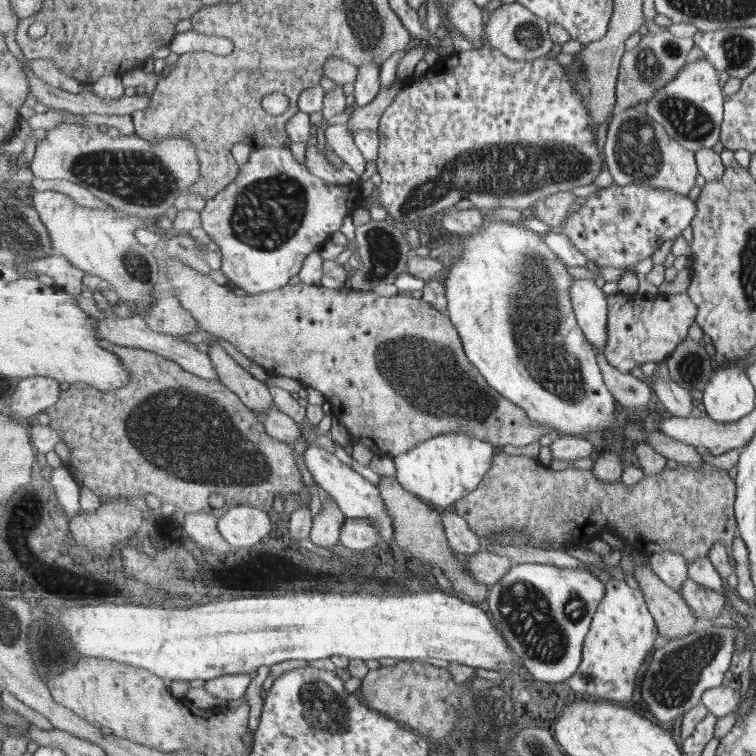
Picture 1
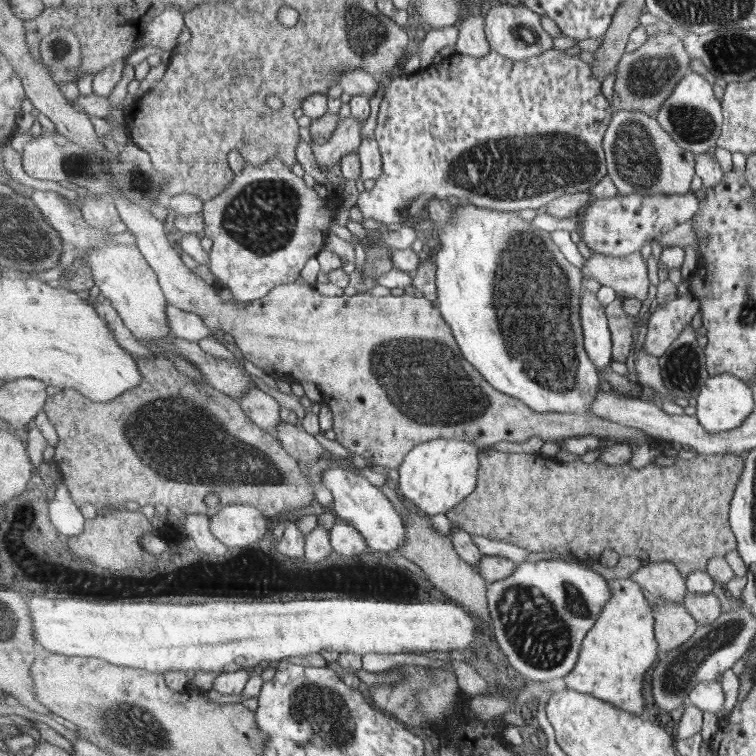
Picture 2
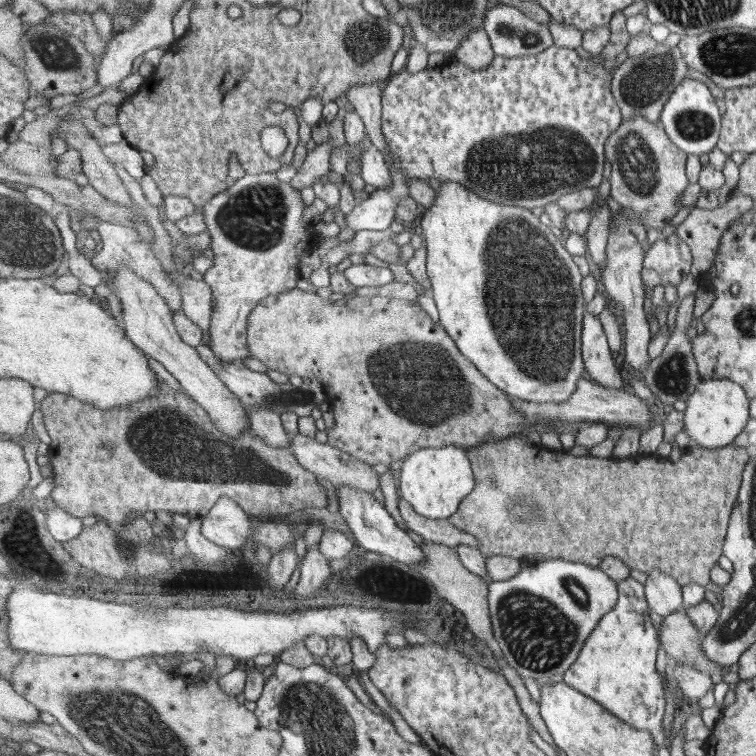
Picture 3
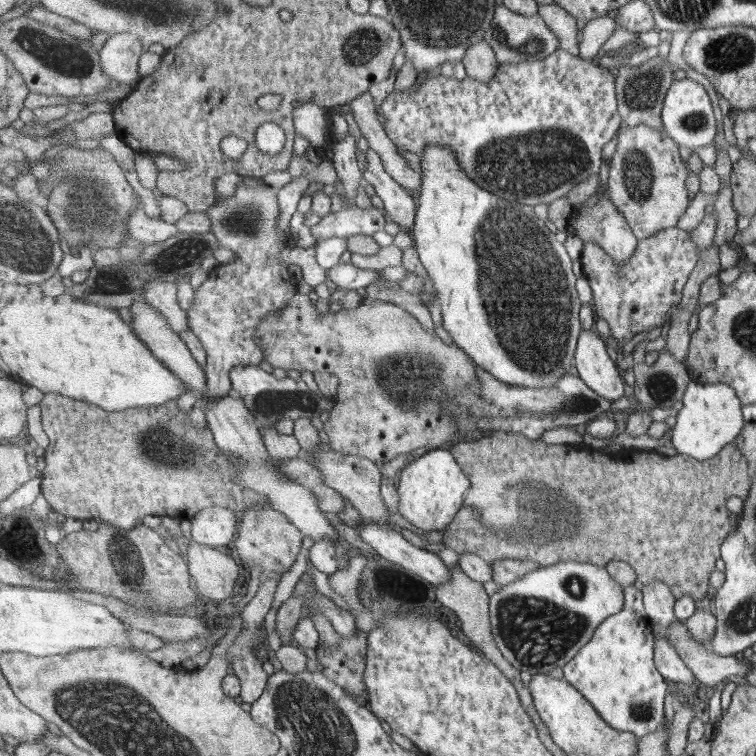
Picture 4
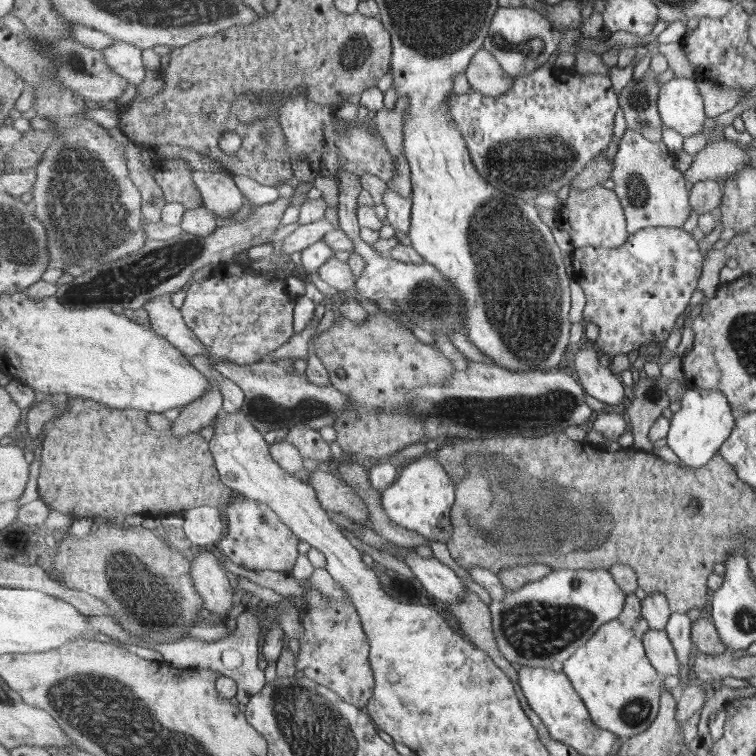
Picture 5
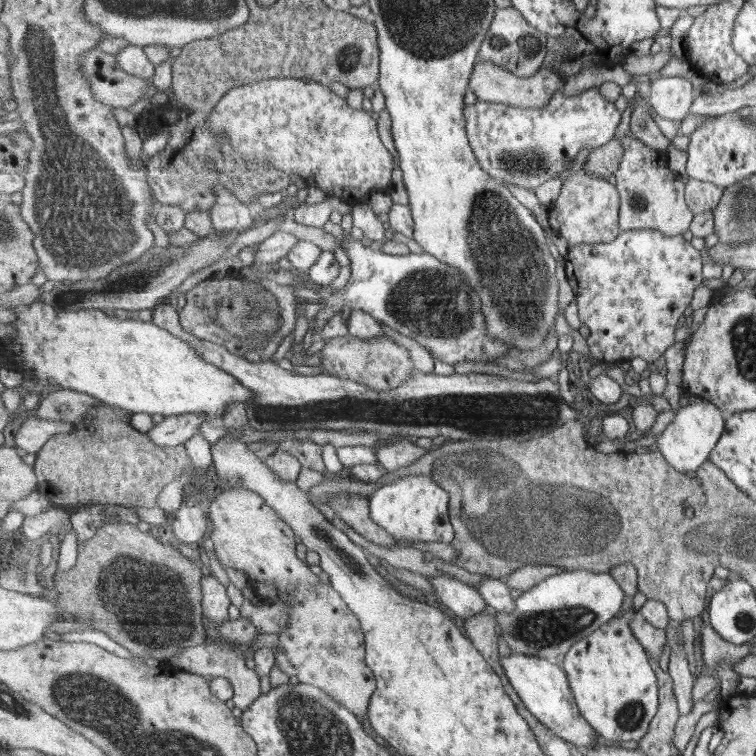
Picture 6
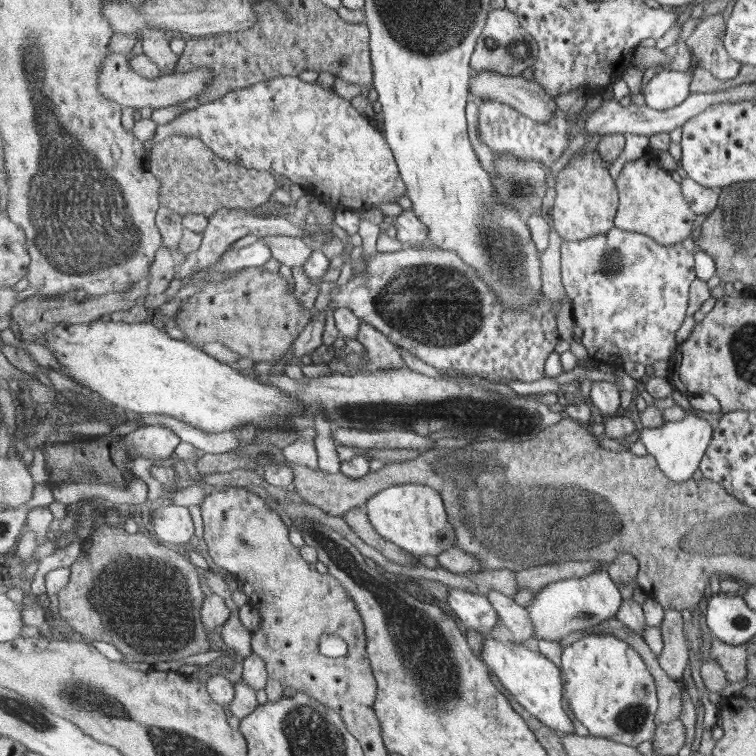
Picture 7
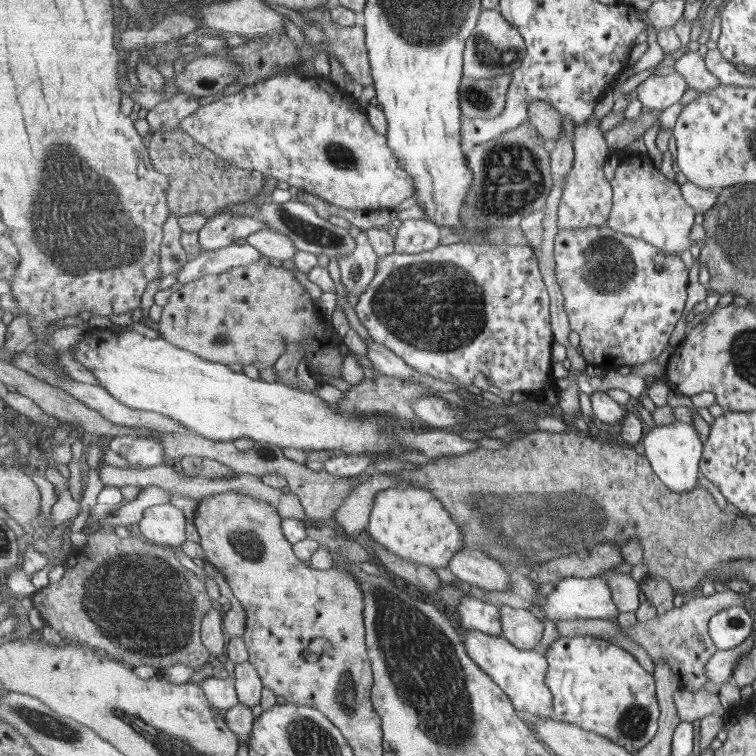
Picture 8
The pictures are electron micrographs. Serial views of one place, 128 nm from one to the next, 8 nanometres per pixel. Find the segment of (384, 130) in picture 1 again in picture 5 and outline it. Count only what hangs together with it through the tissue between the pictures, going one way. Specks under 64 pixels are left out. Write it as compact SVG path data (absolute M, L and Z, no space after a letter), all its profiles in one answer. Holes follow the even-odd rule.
M552 60L529 76L513 77L515 84L509 94L485 96L472 89L468 94L452 94L451 119L459 125L466 138L472 161L476 169L493 187L515 198L532 202L539 194L571 185L585 167L609 148L615 128L615 116L620 108L619 96L613 90L613 82L603 74L581 76L575 68L563 70L553 68ZM325 217L311 224L300 225L283 240L283 247L281 247L279 253L290 255L292 252L301 252L308 246L324 240L324 236L335 229L336 226Z

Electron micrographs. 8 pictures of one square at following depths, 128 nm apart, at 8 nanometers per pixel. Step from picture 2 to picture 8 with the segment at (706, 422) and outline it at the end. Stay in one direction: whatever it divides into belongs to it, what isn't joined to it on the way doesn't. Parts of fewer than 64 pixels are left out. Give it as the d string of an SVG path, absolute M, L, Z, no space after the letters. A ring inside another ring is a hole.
M677 421L660 427L655 426L647 430L642 442L644 454L648 456L654 471L673 492L689 492L698 485L705 444L695 423Z

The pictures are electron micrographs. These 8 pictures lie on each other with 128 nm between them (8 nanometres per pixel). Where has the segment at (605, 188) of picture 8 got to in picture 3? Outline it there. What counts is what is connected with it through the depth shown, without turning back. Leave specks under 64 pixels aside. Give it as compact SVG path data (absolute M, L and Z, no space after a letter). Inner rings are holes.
M610 226L607 238L600 280L606 294L621 304L626 329L625 360L640 372L642 368L648 368L653 359L650 355L651 328L645 314L646 286L642 273L646 257L644 244L639 242L639 238L636 238L629 228L618 228L618 226L616 228Z

